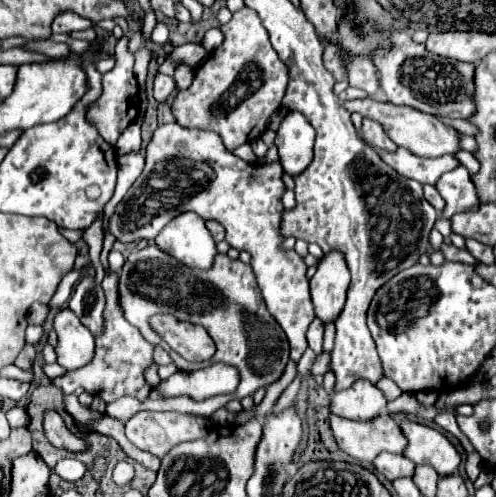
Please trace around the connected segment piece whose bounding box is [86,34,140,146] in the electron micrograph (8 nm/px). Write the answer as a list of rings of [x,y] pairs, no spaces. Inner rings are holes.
[[[126,34],[118,40],[118,44],[116,44],[116,66],[114,66],[114,70],[110,70],[102,76],[102,96],[96,102],[92,102],[88,106],[88,112],[86,112],[86,118],[98,128],[100,136],[112,146],[116,144],[120,134],[126,130],[126,126],[138,116],[138,110],[140,110],[138,84],[136,84],[136,78],[132,72],[134,54],[130,52],[128,42],[130,42],[130,38]]]

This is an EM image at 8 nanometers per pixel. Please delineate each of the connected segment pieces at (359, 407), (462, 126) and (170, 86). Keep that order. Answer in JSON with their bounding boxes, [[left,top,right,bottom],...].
[[330,380,386,420],[438,117,476,136],[154,74,176,102]]

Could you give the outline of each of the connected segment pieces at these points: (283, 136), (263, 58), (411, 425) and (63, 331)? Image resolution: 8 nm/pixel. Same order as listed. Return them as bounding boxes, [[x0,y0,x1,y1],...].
[[276,112,314,176],[172,8,288,152],[400,420,462,476],[54,308,94,370]]

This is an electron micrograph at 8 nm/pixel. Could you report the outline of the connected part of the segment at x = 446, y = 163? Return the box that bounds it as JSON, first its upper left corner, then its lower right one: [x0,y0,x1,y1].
[376,148,458,184]

